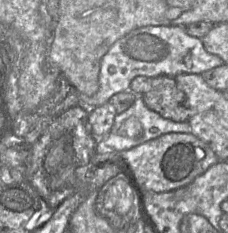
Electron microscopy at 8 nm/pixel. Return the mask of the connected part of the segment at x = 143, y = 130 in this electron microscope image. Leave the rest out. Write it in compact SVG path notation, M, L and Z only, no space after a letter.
M137 96L124 112L116 114L111 131L103 138L105 145L117 152L136 147L167 133L191 133L188 121L175 122L151 110Z

